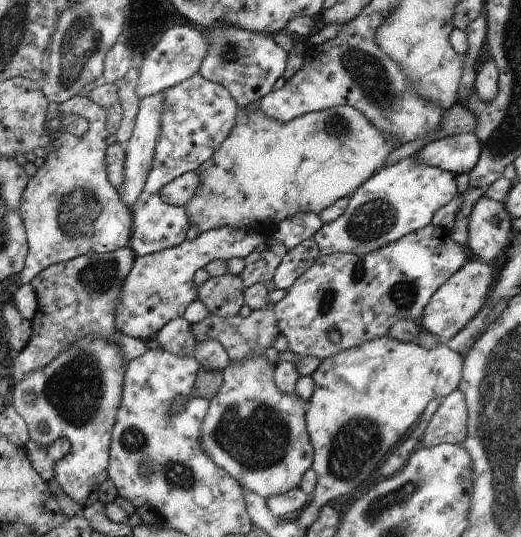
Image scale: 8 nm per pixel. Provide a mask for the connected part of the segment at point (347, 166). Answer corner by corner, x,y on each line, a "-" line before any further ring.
337,106
320,112
309,112
287,123
265,115
259,109
247,112
239,107
235,125
220,143
215,153
194,172
199,178
199,187
184,205
191,226
201,233
215,228
243,228
257,231
266,238
273,237
279,222
298,214
317,214
332,203
349,195
373,174
399,145
384,136
354,107

